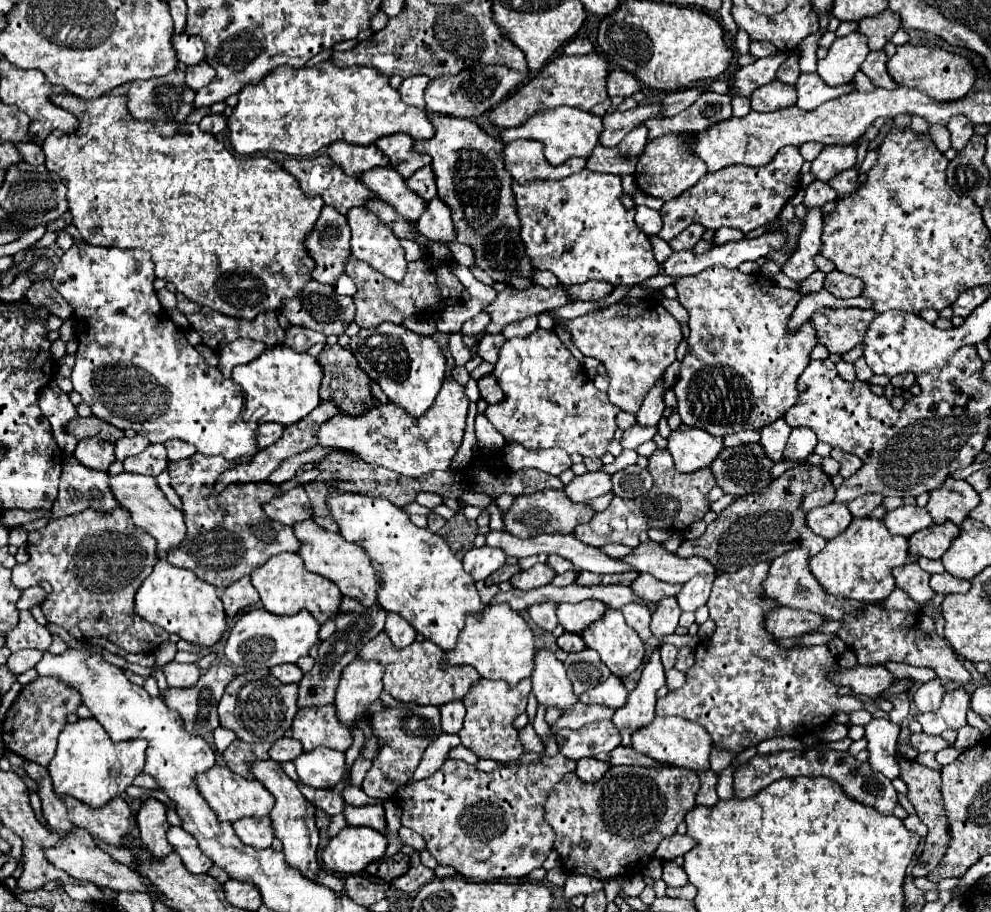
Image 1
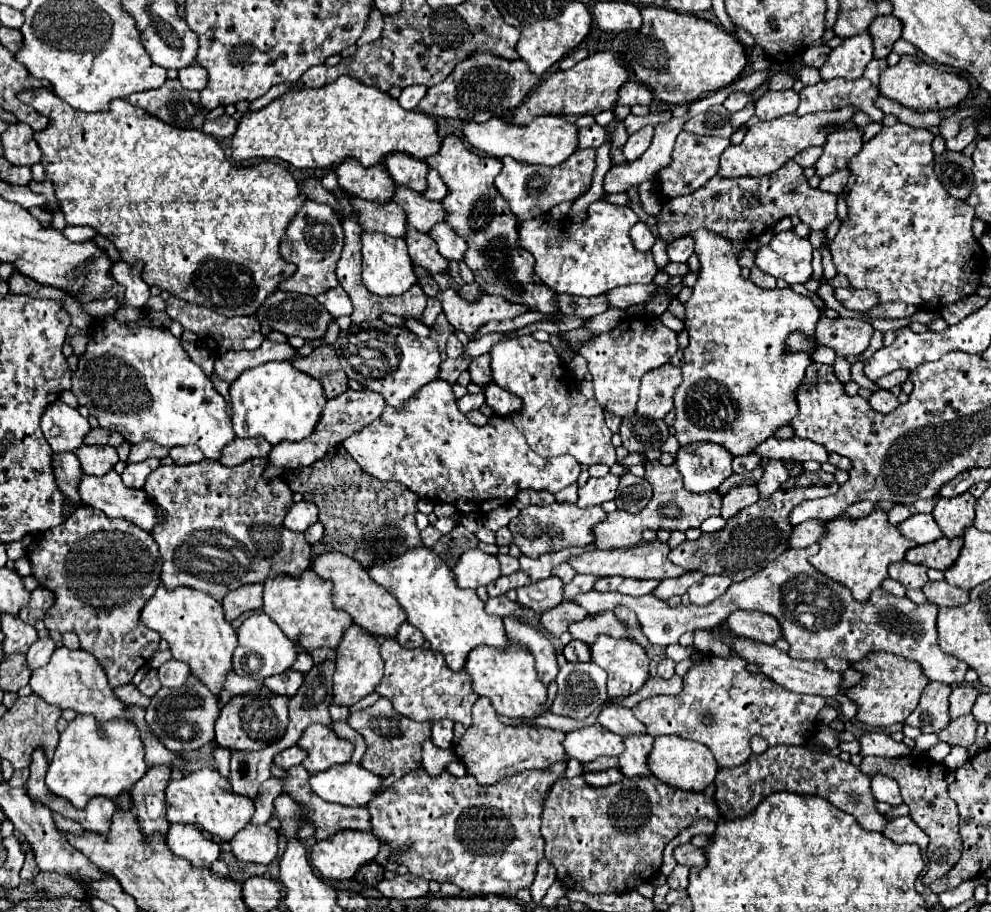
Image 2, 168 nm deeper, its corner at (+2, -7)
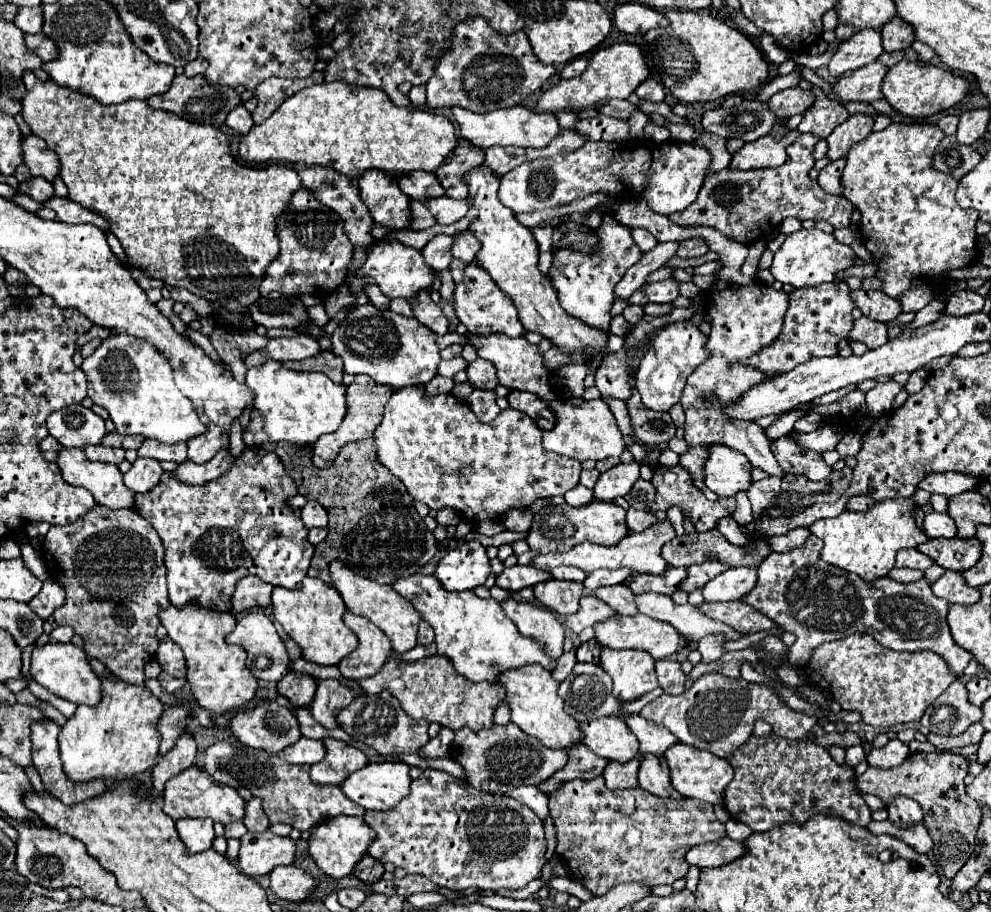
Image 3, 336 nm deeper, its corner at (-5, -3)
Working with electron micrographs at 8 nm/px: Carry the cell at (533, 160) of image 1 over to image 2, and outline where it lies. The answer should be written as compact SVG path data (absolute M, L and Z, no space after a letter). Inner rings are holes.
M594 148L578 150L556 168L528 166L528 164L516 162L514 158L502 158L504 166L502 166L502 172L496 176L494 184L498 192L508 200L518 220L532 218L542 210L550 210L552 206L564 200L576 200L578 196L582 196L590 188L590 180L594 172L594 156L596 156Z

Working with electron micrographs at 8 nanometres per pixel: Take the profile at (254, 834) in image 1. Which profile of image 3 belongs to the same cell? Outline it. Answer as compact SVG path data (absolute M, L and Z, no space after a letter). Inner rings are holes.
M271 830L247 832L241 838L239 866L245 874L257 878L269 874L275 866L289 866L295 860L295 842L287 836L277 836Z

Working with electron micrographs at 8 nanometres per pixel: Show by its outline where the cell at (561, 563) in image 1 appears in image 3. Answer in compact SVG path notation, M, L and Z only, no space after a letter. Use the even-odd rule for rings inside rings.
M559 566L551 574L555 580L577 580L577 582L583 582L587 576L581 568L571 568L571 566Z

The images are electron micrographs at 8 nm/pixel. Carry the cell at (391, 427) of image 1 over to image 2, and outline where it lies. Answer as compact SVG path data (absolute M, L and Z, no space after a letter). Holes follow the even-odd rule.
M440 378L424 386L412 400L406 402L402 410L386 406L380 418L376 418L372 424L364 426L364 430L352 434L350 438L344 438L340 446L370 476L378 480L400 482L414 490L424 500L452 502L460 510L468 506L474 510L478 508L480 512L490 512L502 506L504 502L510 502L518 494L518 490L524 488L548 490L556 494L558 490L574 484L580 474L580 464L569 454L556 458L542 458L536 452L532 452L524 442L524 436L506 418L492 416L492 422L488 422L486 426L474 426L466 418L466 414L458 410L452 386Z

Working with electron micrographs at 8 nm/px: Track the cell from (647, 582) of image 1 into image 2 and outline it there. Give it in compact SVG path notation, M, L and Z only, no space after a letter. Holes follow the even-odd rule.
M688 572L688 574L680 576L680 578L662 580L662 582L658 584L658 588L656 588L652 594L654 594L656 598L660 598L660 600L668 600L668 598L672 598L672 596L684 596L686 590L688 590L694 582L698 582L702 576L704 576L704 574Z

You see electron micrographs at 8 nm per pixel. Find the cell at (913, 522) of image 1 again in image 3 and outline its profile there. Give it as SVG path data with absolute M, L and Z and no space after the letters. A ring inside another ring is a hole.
M929 512L923 522L925 534L929 538L955 538L957 528L955 522L949 514L939 514L939 512Z

